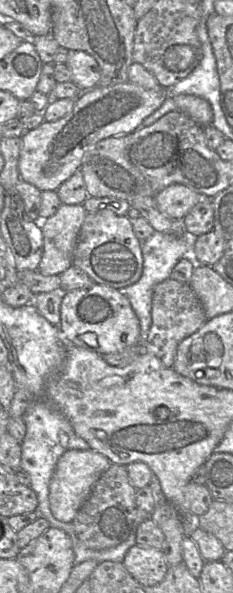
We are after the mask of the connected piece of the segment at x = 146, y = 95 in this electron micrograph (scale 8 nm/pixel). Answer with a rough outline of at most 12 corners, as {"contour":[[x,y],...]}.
{"contour":[[168,90],[83,91],[21,137],[20,178],[57,191],[99,141],[141,128]]}

